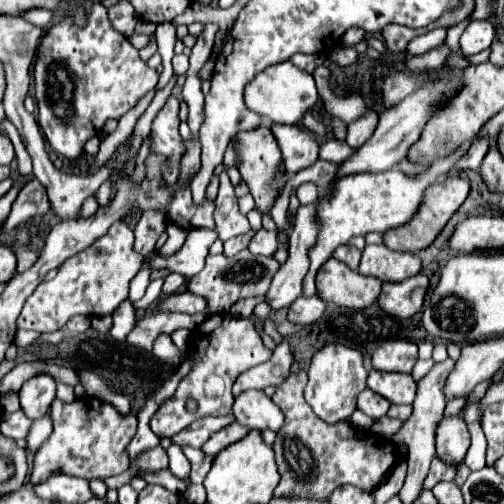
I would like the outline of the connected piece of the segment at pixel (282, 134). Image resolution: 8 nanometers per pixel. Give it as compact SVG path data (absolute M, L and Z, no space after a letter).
M274 124L272 132L282 150L282 158L284 158L284 166L286 166L288 174L296 174L296 172L312 166L318 160L320 144L302 126Z

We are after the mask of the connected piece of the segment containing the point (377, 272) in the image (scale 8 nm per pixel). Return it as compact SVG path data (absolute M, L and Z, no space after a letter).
M380 244L380 246L364 248L358 272L366 276L374 276L382 282L402 282L410 276L420 274L420 268L422 268L422 262L416 254L394 252L384 244Z

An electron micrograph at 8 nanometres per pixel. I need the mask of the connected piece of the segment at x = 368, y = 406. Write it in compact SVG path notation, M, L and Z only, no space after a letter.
M368 388L362 390L358 396L358 410L362 410L366 416L370 416L374 420L386 416L388 408L390 408L390 402L384 396L380 396Z

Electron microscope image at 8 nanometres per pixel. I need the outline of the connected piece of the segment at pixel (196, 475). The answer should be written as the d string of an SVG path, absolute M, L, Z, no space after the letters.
M180 446L182 452L186 454L186 458L190 460L192 464L192 470L190 470L190 482L192 484L202 484L204 476L208 474L212 462L214 462L214 456L208 458L208 454L204 454L202 450L198 448L192 448L192 446Z

